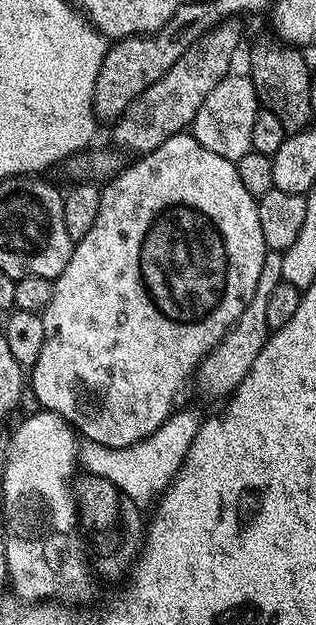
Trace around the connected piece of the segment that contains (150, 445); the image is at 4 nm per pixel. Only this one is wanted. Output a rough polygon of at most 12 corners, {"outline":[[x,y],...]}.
{"outline":[[175,409],[124,448],[83,441],[81,469],[153,507],[203,424]]}

